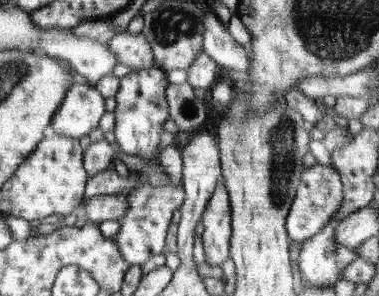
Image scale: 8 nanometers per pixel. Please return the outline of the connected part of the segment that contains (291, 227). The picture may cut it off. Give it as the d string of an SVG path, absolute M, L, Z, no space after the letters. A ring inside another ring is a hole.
M321 164L308 168L305 167L301 172L296 195L293 198L289 214L286 217L286 230L290 238L290 260L297 260L300 252L298 246L294 245L294 241L297 241L299 246L302 246L305 240L319 233L323 227L331 222L333 216L341 210L344 198L343 194L343 184L339 172L335 168Z

